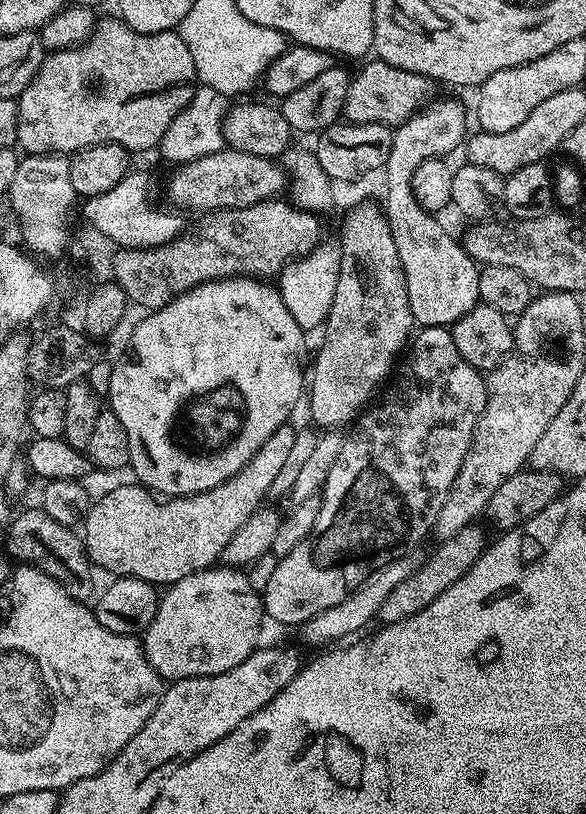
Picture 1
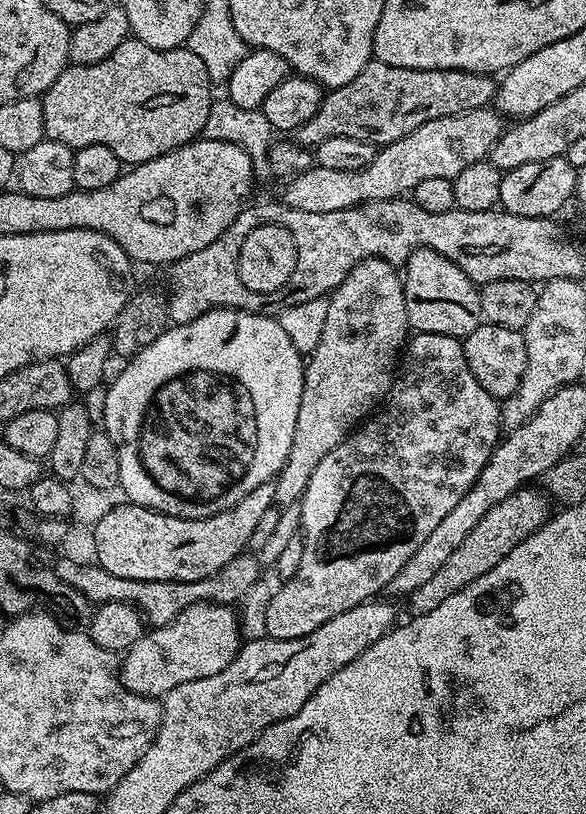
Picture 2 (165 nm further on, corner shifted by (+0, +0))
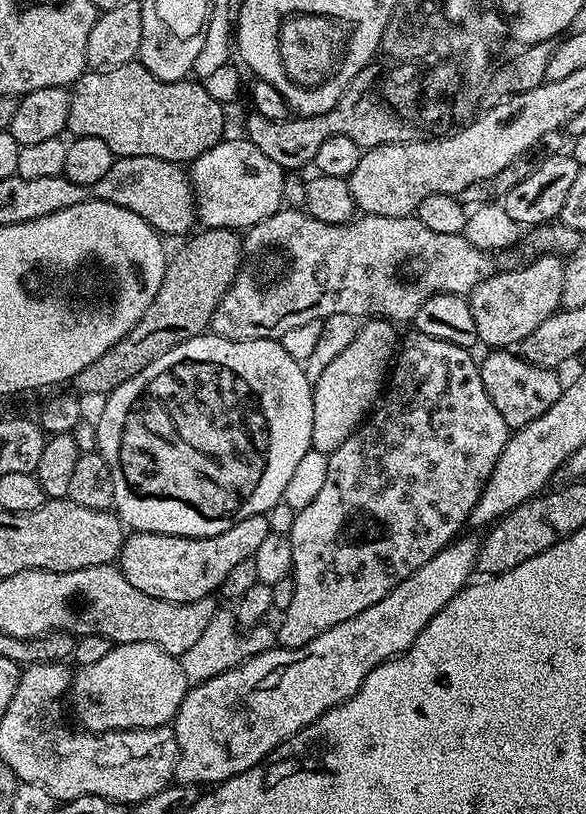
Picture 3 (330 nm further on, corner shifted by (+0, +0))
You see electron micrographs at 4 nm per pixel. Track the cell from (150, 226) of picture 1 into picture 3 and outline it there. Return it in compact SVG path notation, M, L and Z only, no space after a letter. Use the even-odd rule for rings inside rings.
M225 138L190 164L190 179L196 194L196 218L204 228L247 230L262 218L279 212L284 200L285 169L266 158L248 139Z

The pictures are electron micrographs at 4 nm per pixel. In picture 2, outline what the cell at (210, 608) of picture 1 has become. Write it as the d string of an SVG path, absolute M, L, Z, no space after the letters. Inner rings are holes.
M207 602L192 604L170 623L145 631L144 636L123 653L120 679L134 694L162 698L174 690L174 686L182 686L182 682L210 678L210 674L226 670L241 647L242 635L235 607Z

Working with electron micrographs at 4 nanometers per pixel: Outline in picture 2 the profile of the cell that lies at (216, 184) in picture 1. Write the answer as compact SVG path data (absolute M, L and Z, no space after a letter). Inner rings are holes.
M495 107L466 110L462 114L454 114L446 118L434 118L418 130L406 134L406 138L398 138L398 142L385 144L377 151L374 159L362 170L326 170L319 166L307 168L287 181L284 188L283 203L306 210L310 214L326 214L330 210L346 210L359 204L369 204L371 200L394 200L407 197L426 178L446 178L452 181L462 174L466 166L474 166L474 162L485 159L491 153L492 147L498 142L506 127L505 117L496 111Z

